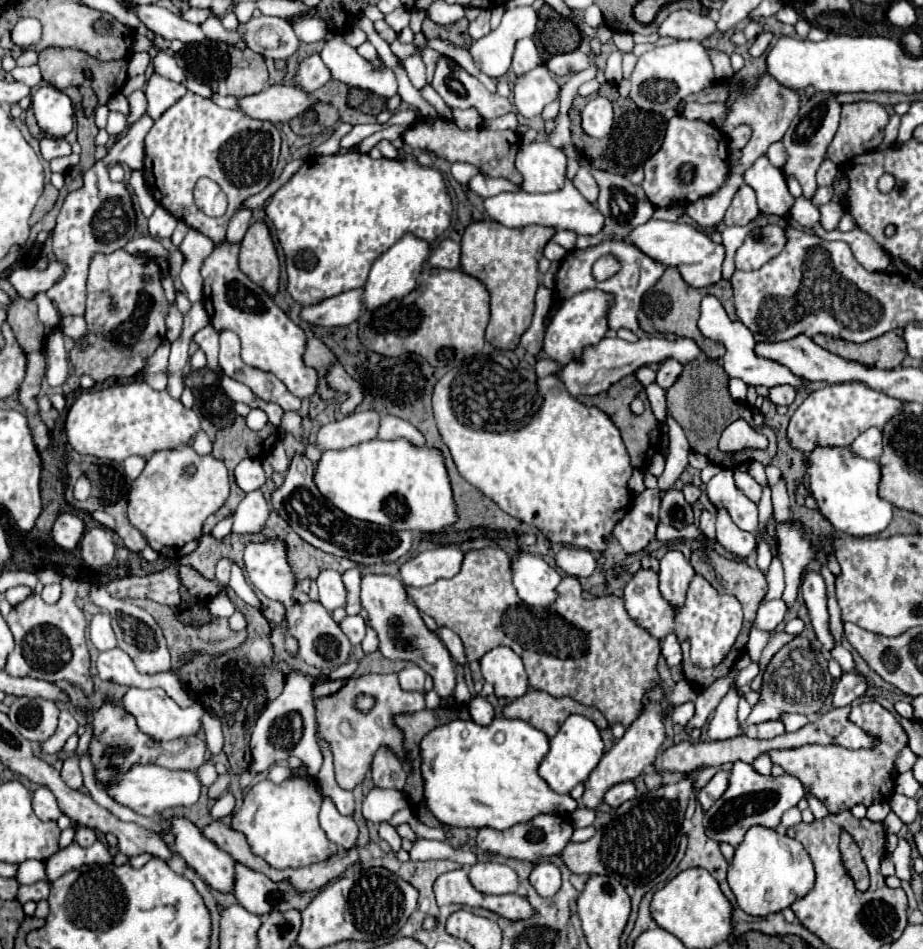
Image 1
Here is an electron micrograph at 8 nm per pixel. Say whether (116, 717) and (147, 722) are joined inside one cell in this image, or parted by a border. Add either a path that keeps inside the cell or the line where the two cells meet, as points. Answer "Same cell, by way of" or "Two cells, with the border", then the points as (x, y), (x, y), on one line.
Two cells, with the border (119, 704), (123, 706), (125, 713), (135, 718), (136, 726), (145, 735), (155, 739), (155, 741), (172, 741), (173, 739), (197, 734)

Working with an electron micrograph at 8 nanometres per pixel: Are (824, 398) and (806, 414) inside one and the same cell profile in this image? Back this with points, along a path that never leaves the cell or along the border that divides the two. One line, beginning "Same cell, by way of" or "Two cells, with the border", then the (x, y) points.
Same cell, by way of (816, 409)

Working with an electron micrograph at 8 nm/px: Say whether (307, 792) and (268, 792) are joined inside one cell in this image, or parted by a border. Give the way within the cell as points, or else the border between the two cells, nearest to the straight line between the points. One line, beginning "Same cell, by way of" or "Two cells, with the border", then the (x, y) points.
Same cell, by way of (286, 799)

